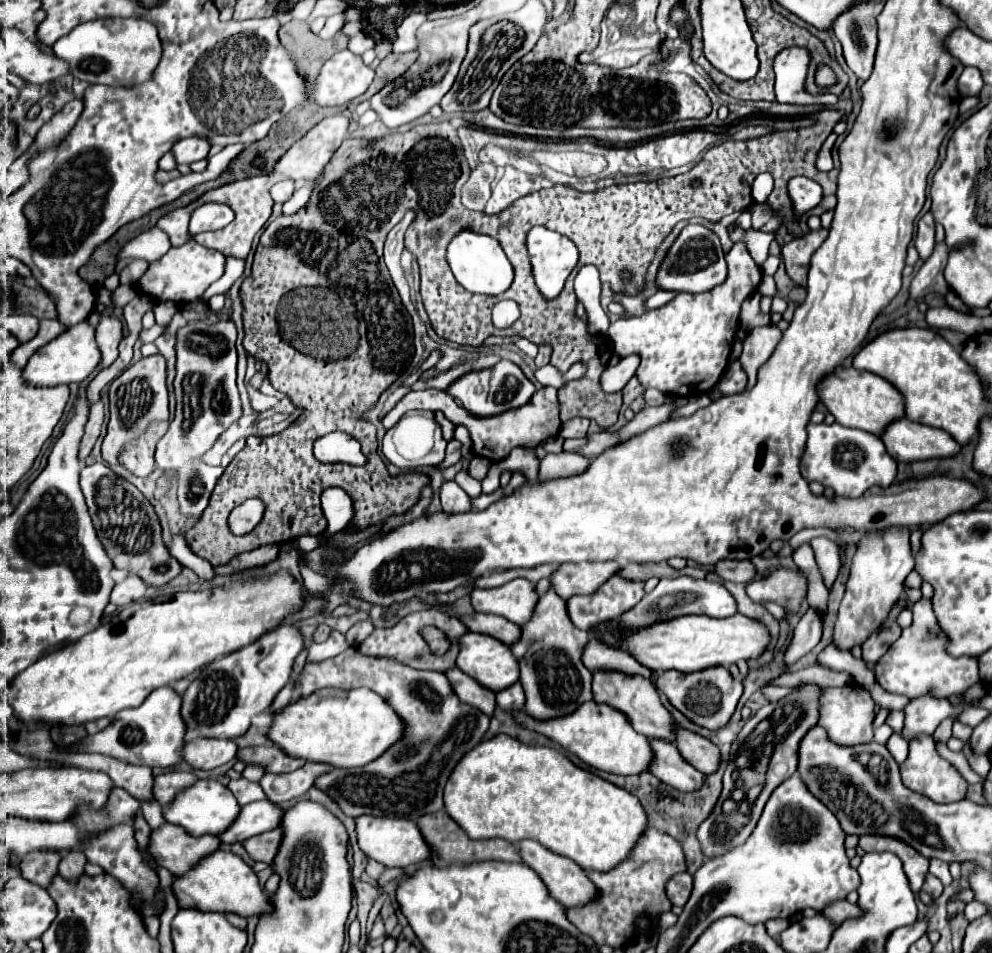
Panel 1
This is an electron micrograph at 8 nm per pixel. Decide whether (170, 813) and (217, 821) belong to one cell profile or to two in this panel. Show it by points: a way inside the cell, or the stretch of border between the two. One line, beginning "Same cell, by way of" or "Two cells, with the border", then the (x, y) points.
Same cell, by way of (202, 813)

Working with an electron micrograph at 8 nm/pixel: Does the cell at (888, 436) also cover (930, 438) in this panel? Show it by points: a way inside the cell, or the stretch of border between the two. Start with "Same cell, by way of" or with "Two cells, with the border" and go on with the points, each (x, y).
Same cell, by way of (909, 436)

